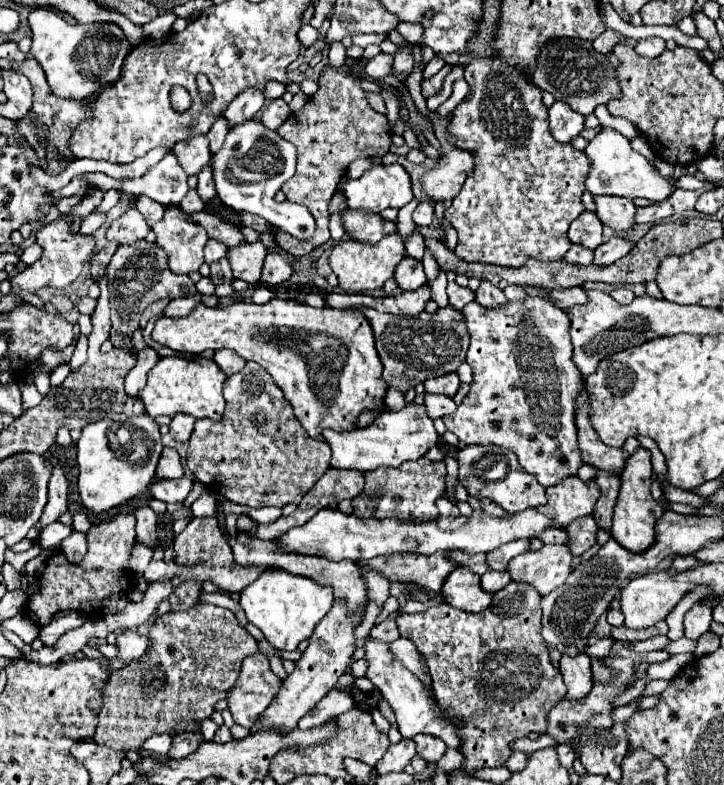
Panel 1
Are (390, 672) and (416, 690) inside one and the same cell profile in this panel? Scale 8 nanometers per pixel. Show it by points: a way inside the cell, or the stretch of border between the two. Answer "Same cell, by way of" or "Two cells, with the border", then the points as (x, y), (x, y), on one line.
Same cell, by way of (401, 682)

